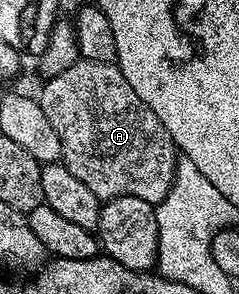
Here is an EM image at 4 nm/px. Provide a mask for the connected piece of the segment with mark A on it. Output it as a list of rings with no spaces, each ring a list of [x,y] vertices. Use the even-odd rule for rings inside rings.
[[[80,58],[71,69],[50,75],[44,82],[39,102],[43,113],[47,113],[47,121],[51,121],[55,133],[59,133],[61,159],[66,169],[75,173],[75,177],[102,201],[115,197],[143,197],[143,201],[154,205],[163,202],[176,175],[177,146],[173,144],[171,133],[163,129],[163,121],[159,121],[159,117],[147,109],[139,93],[127,85],[127,77],[123,77],[116,62],[100,63]]]

